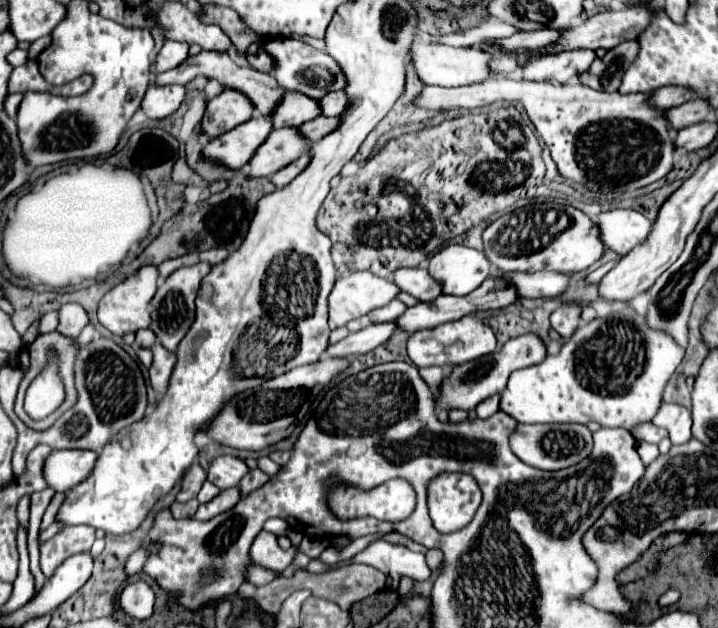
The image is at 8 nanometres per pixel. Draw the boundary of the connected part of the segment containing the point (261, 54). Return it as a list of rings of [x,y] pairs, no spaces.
[[[258,51],[256,55],[248,55],[248,63],[250,63],[250,67],[254,67],[262,73],[272,73],[274,65],[276,65],[272,55],[268,55],[266,51]]]

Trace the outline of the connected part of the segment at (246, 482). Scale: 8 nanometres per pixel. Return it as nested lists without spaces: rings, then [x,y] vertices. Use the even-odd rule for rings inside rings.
[[[252,469],[250,473],[248,473],[248,477],[244,477],[242,481],[240,481],[240,493],[242,495],[248,495],[248,493],[252,493],[252,491],[256,491],[256,489],[260,489],[264,483],[268,483],[268,475],[266,473],[262,473],[260,469]]]

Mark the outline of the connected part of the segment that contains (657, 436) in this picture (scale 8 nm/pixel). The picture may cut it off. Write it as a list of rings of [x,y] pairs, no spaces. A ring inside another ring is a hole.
[[[640,423],[640,425],[636,425],[636,427],[632,429],[632,435],[634,435],[638,441],[660,443],[660,441],[668,435],[668,431],[656,427],[656,425],[652,425],[652,423]]]

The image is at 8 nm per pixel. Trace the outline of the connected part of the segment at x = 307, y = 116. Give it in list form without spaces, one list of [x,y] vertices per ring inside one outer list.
[[[288,91],[280,101],[280,107],[276,107],[276,111],[272,113],[272,123],[274,129],[300,127],[300,123],[312,121],[320,115],[322,111],[318,99],[312,99],[300,91]]]

